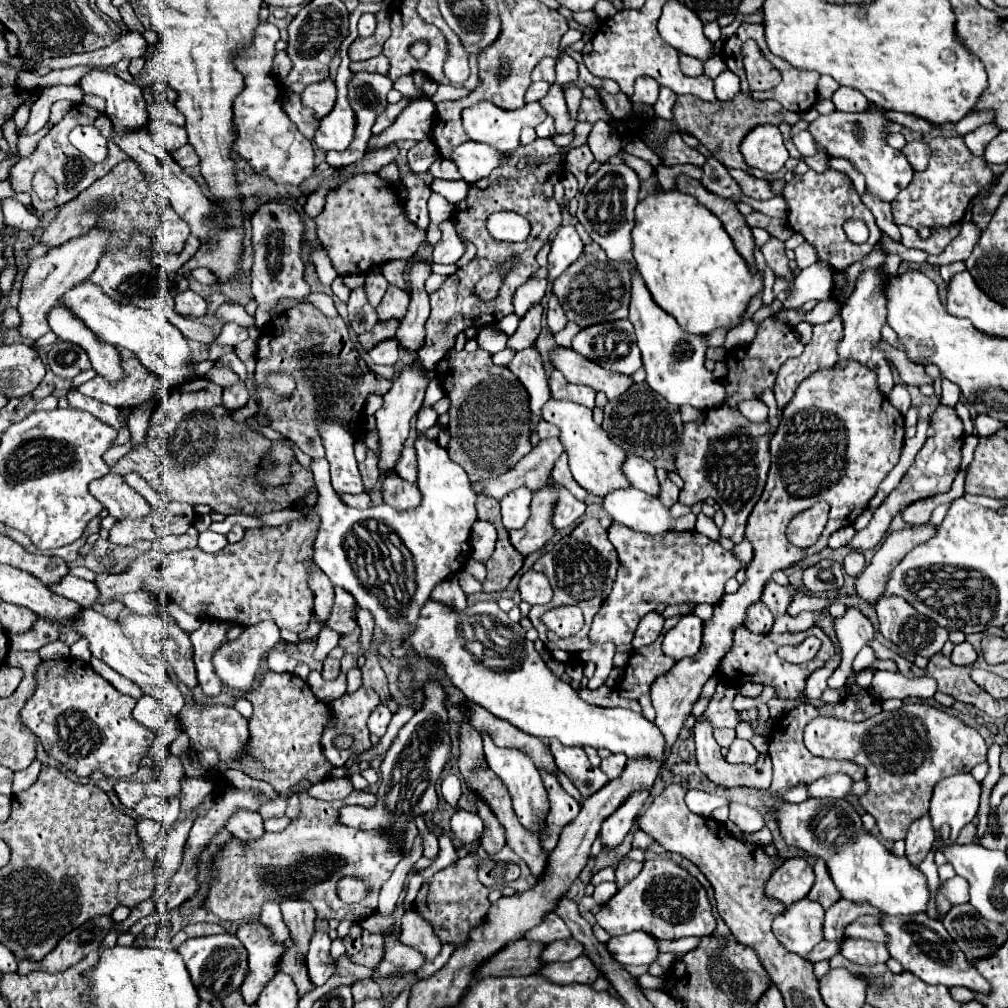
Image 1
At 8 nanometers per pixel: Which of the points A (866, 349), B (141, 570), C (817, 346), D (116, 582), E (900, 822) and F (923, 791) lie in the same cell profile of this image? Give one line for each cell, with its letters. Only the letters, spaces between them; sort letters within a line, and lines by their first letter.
A
B D
C
E F

